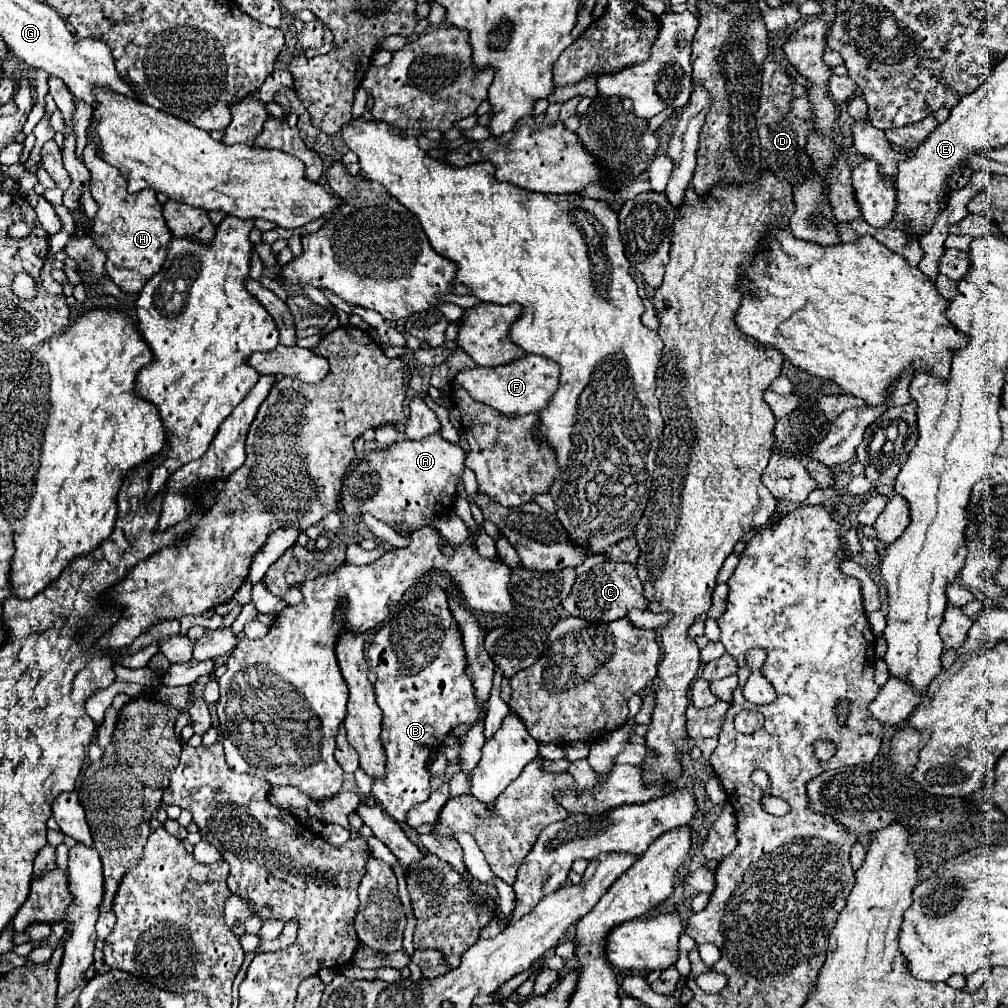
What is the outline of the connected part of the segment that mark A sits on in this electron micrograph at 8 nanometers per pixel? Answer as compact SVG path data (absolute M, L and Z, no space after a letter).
M427 436L423 440L401 440L389 446L387 450L377 450L365 454L363 460L359 460L355 466L347 470L347 476L343 478L343 490L341 490L341 506L347 514L373 514L377 520L393 526L401 524L401 530L405 534L411 534L423 526L429 526L433 518L439 514L453 514L455 506L455 494L457 494L457 482L463 476L465 470L465 458L467 452L453 442L443 440L441 436Z

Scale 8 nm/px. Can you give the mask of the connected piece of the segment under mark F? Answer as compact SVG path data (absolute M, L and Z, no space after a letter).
M529 354L501 368L475 366L471 370L461 370L457 374L457 380L461 386L465 386L465 390L469 390L469 394L475 400L485 402L487 406L499 410L505 416L515 416L515 414L539 414L543 408L547 408L553 394L559 390L559 376L561 366L557 362Z

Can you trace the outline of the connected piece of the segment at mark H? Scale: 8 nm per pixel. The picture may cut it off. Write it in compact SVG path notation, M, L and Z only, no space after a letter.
M89 136L89 142L83 150L83 164L91 170L91 196L99 204L99 212L93 220L91 238L99 250L107 256L105 270L107 276L129 294L141 292L147 280L159 272L165 254L167 244L171 240L171 230L165 224L165 218L161 214L161 204L157 202L157 196L153 190L141 190L135 194L127 192L127 180L119 170L111 164L107 164L97 154L95 138Z

